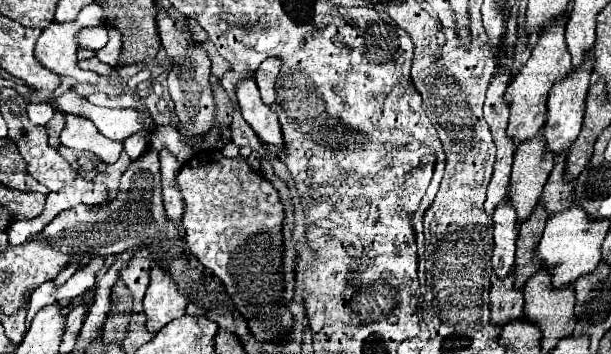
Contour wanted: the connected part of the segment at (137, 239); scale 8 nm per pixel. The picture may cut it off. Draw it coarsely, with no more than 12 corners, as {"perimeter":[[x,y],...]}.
{"perimeter":[[156,150],[104,206],[64,210],[28,242],[62,254],[148,250],[202,314],[236,312],[162,204]]}

